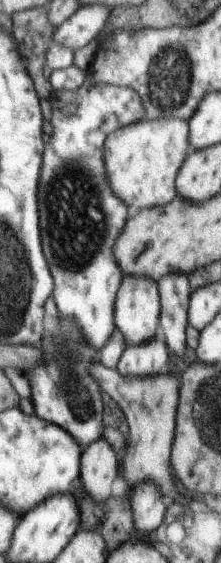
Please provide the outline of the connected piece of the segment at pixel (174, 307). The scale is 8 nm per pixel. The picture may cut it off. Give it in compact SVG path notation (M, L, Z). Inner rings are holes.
M168 274L160 281L160 295L163 303L161 315L162 337L168 344L173 357L184 351L184 327L186 327L186 303L191 295L186 274Z

